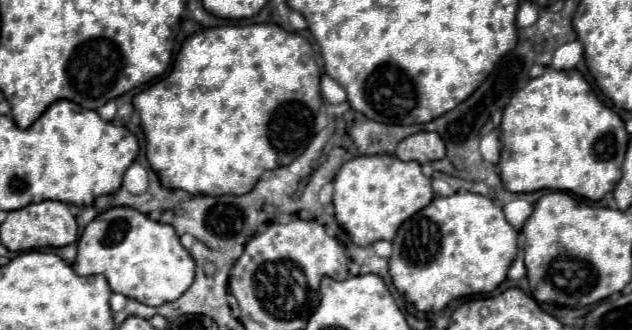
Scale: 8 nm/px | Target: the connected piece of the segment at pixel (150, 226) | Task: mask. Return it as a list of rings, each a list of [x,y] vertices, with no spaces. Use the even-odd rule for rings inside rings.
[[[109,208],[101,212],[81,234],[79,252],[72,265],[79,276],[103,274],[113,292],[147,306],[177,300],[195,278],[195,260],[181,246],[173,226],[153,222],[135,208]]]

